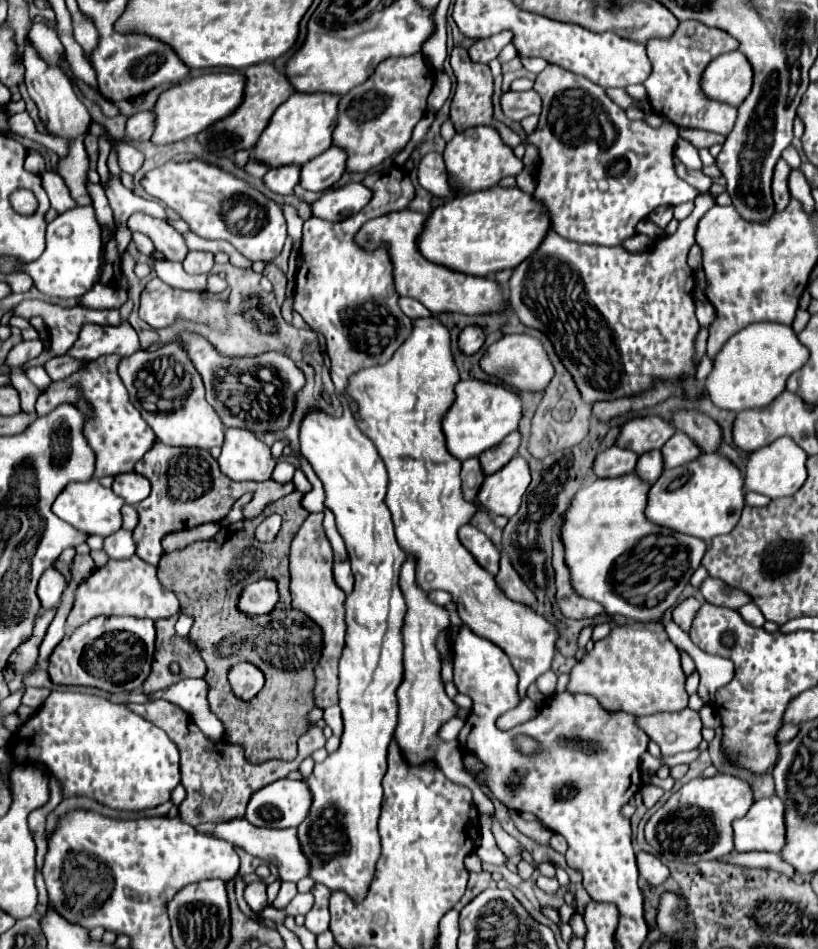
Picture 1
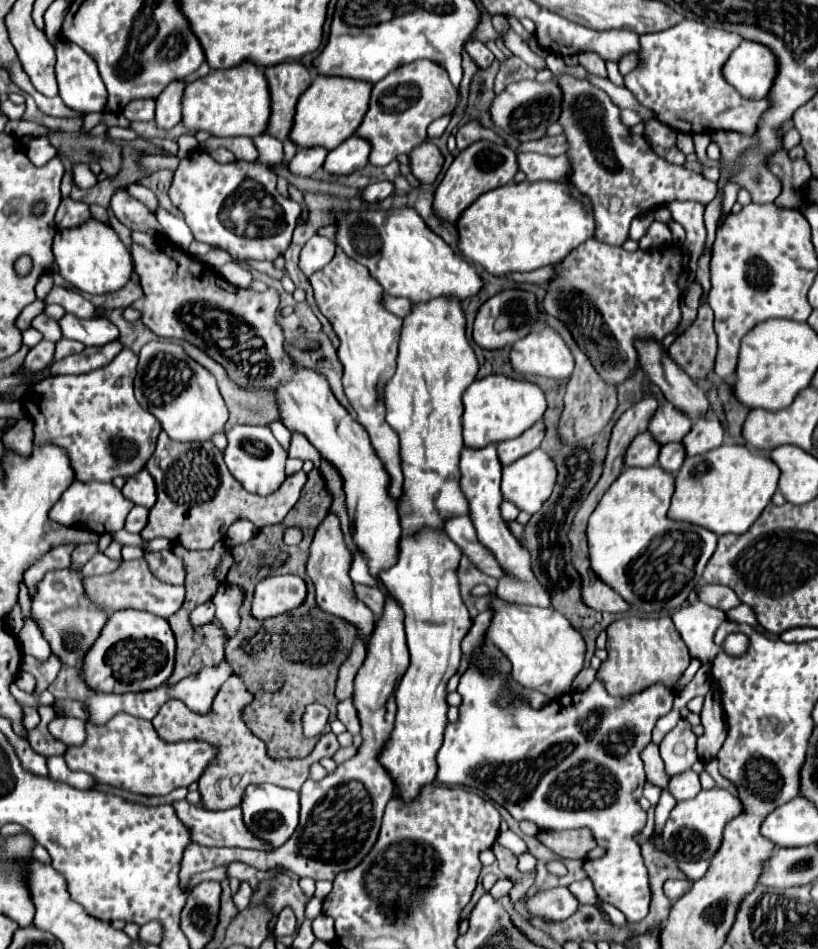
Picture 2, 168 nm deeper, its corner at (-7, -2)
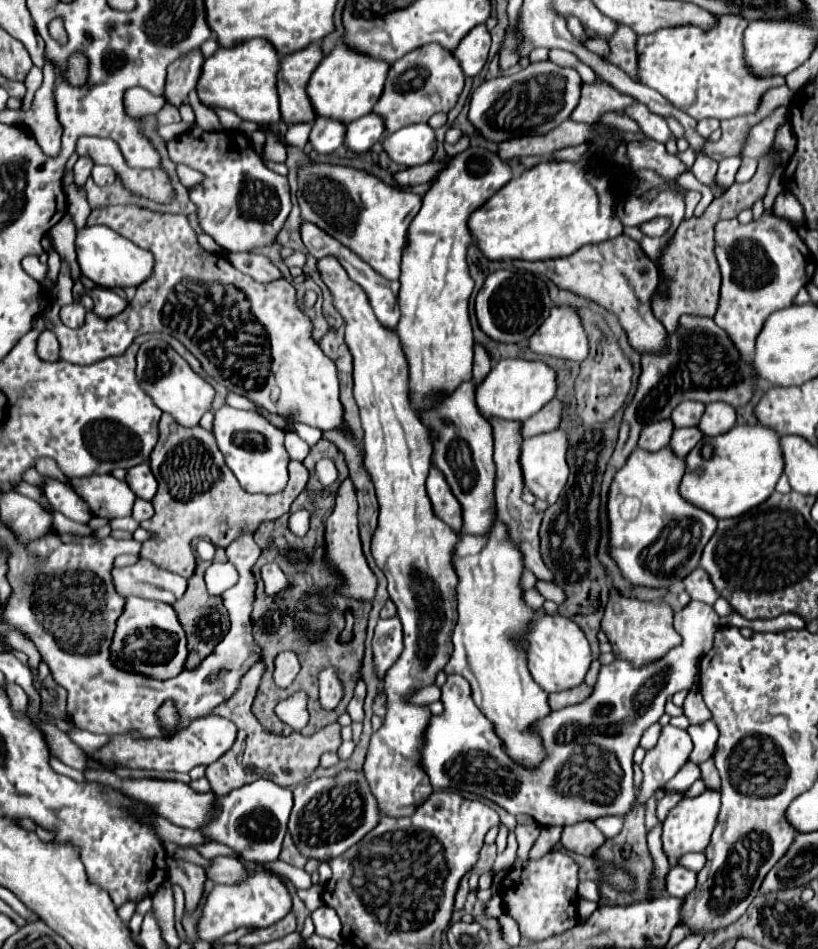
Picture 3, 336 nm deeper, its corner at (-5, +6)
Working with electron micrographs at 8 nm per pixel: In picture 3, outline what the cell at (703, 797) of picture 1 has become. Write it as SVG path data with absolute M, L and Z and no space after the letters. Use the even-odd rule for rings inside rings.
M707 790L697 798L685 798L681 800L665 818L665 828L663 828L663 852L669 858L669 864L675 866L679 864L679 858L683 854L689 852L705 852L709 840L711 840L711 832L715 828L717 822L717 814L719 814L719 792Z

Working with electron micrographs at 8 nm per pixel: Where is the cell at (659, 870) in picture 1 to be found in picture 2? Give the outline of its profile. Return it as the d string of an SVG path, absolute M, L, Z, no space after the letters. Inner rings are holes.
M667 880L667 882L663 884L665 896L671 898L673 902L675 902L677 898L681 898L689 888L691 888L691 884L689 884L687 880Z

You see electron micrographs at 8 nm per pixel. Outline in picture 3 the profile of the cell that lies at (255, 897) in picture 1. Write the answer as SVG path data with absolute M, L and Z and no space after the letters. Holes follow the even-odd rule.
M217 856L211 858L211 864L207 866L207 876L217 884L235 884L247 878L247 870L245 864L235 856Z

